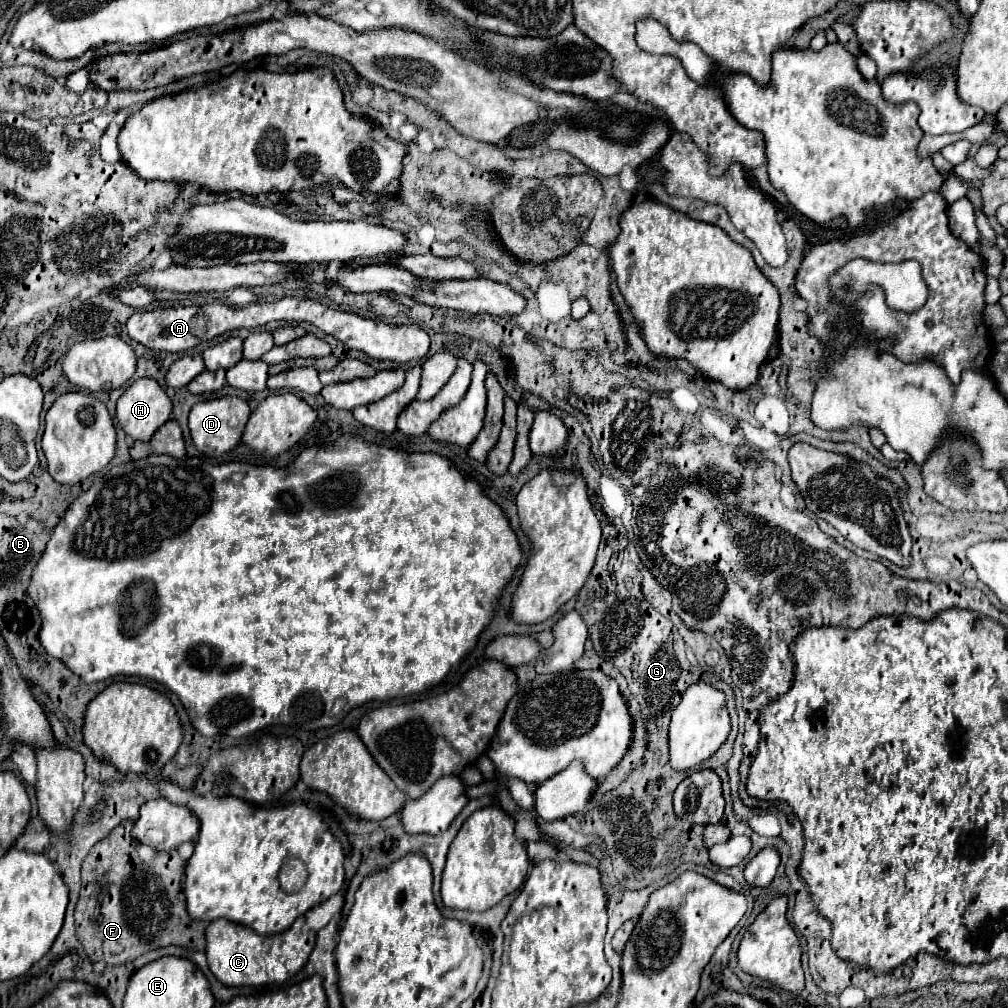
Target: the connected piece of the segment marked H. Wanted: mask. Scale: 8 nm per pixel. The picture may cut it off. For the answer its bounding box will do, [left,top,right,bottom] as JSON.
[117,378,173,442]

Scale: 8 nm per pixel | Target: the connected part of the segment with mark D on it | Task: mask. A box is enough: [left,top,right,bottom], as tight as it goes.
[189,396,251,456]

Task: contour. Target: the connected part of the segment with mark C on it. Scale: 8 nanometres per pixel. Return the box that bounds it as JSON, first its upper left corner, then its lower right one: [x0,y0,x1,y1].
[207,916,317,986]

